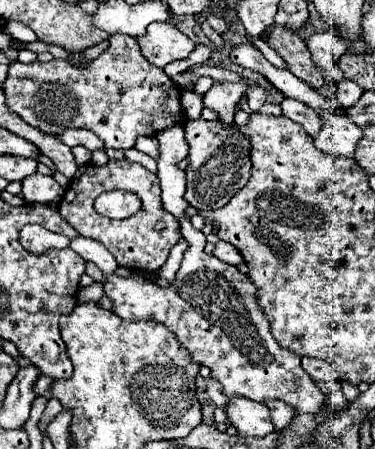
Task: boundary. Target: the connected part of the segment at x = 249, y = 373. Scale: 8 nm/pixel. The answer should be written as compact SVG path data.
M181 125L175 129L165 129L157 133L159 139L159 157L157 157L157 175L161 179L163 205L171 211L181 223L183 239L189 243L177 277L167 287L157 287L151 281L145 281L141 275L133 273L131 277L119 277L117 261L105 249L103 243L87 237L75 237L71 241L71 249L79 253L83 259L93 261L105 275L105 295L113 299L113 311L119 317L129 321L155 319L165 323L171 329L181 345L191 353L193 361L199 365L207 365L211 369L211 377L219 379L223 385L223 393L227 397L241 395L253 401L263 402L265 399L281 399L295 409L295 415L315 415L319 407L325 403L323 391L317 387L311 377L301 367L301 357L281 349L277 339L271 335L271 325L257 301L255 283L243 275L235 265L229 265L213 255L205 253L205 235L203 231L191 225L187 219L187 209L191 207L185 201L185 171L177 169L175 163L187 157L187 141Z

